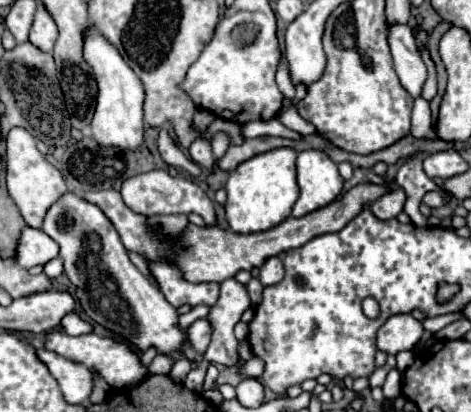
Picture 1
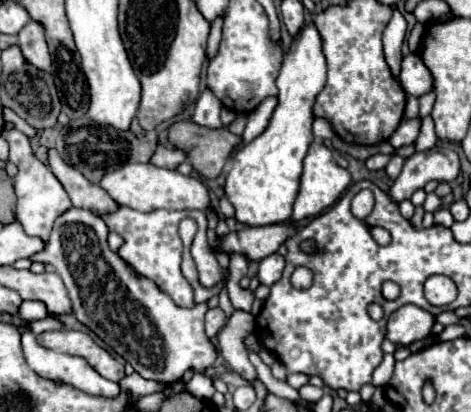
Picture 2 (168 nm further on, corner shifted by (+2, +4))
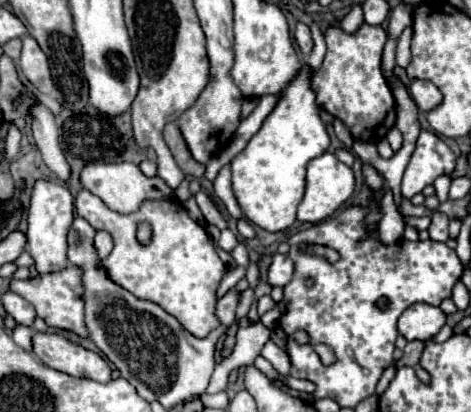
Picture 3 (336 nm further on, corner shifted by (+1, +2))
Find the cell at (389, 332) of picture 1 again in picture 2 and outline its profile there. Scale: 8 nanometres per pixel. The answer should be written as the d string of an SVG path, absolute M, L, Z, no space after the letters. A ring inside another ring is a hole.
M406 304L398 308L386 326L386 338L394 344L410 346L416 340L424 340L430 334L434 324L434 316L414 304Z

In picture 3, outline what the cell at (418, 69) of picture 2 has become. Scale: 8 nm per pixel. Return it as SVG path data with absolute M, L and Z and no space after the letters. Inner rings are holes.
M413 80L411 82L411 94L413 94L413 100L415 104L419 106L419 110L423 112L431 112L433 108L437 108L443 100L441 96L441 90L433 84L433 82L427 82L427 80Z

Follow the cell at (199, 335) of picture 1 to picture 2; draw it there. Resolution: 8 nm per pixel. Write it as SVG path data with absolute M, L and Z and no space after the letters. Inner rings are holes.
M220 308L208 310L206 312L206 322L204 322L208 338L214 338L218 334L218 330L224 326L224 322L226 322L226 316L224 316L224 312Z

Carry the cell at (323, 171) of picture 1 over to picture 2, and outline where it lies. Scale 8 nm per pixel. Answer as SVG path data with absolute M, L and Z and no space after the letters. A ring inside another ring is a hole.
M314 140L304 158L304 172L302 172L302 180L300 180L300 192L294 202L292 220L302 220L308 216L320 214L324 208L332 206L342 196L342 192L348 188L348 184L350 184L350 172L346 168L340 168L334 162L332 152L320 140Z

